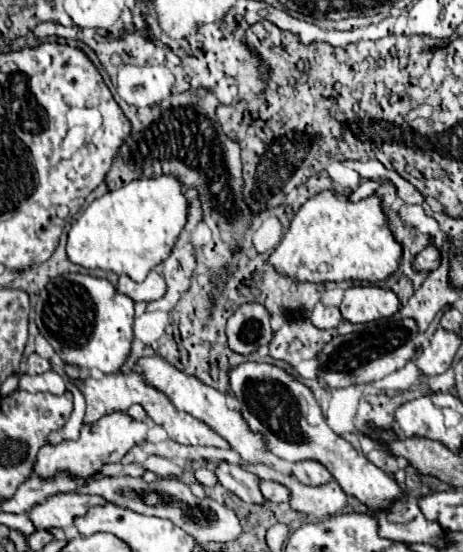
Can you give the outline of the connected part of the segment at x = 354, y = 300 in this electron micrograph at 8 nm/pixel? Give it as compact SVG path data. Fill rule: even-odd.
M350 286L344 290L340 312L344 320L360 324L388 318L400 310L400 298L380 286Z

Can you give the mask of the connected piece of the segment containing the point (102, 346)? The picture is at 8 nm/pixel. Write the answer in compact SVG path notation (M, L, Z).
M78 272L54 278L40 296L38 318L48 342L68 364L112 374L122 368L130 354L134 302L126 294L120 294L106 278Z

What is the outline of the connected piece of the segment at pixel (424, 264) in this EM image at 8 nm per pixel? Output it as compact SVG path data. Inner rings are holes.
M428 244L426 250L422 250L416 258L414 258L414 268L416 270L436 270L440 266L442 254L440 250L436 250L436 246Z

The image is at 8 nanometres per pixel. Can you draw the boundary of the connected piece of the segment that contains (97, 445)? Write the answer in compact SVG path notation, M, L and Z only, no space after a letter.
M128 412L106 414L104 418L96 420L94 424L84 424L78 442L70 440L70 442L58 444L58 446L52 446L52 444L44 446L38 452L38 462L36 462L32 474L44 476L44 478L52 478L58 470L66 470L72 476L86 478L92 472L98 472L106 464L120 462L124 454L128 454L134 446L138 446L140 442L146 440L146 434L148 434L148 424L130 418Z

